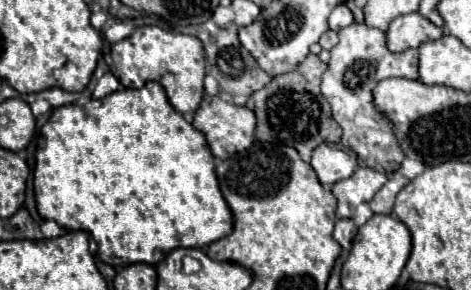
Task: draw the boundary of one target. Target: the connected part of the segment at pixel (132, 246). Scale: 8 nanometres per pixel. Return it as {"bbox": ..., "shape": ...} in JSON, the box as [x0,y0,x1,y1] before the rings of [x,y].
{"bbox":[34,82,234,266],"shape":[[[146,82],[146,86],[140,90],[130,90],[130,88],[118,90],[102,100],[90,100],[84,106],[70,104],[70,106],[60,106],[60,108],[52,110],[52,116],[42,126],[42,134],[38,138],[36,168],[34,168],[34,192],[36,192],[38,214],[42,218],[54,220],[62,228],[68,228],[68,230],[84,230],[84,232],[92,234],[92,238],[98,244],[100,260],[110,266],[128,266],[128,264],[138,264],[138,262],[156,266],[158,262],[162,262],[162,258],[166,258],[166,254],[170,254],[170,250],[204,248],[204,246],[228,236],[234,230],[232,210],[220,192],[216,170],[214,170],[214,156],[208,148],[206,136],[200,130],[196,130],[190,122],[186,122],[184,116],[170,106],[170,102],[158,82]]]}

